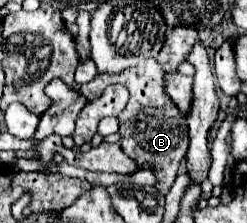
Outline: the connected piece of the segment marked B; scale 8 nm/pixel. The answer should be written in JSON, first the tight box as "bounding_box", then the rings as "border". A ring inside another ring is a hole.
{"bounding_box":[80,59,188,193],"border":[[[146,59],[146,63],[128,67],[120,75],[98,75],[94,81],[84,83],[80,93],[84,97],[86,97],[86,91],[90,95],[100,95],[106,89],[106,85],[114,85],[114,83],[120,83],[130,91],[128,105],[124,107],[122,115],[118,115],[118,119],[120,119],[118,133],[122,137],[120,147],[136,163],[156,163],[158,183],[160,183],[156,187],[162,193],[166,193],[166,191],[170,191],[170,187],[178,175],[180,161],[186,157],[188,127],[186,127],[186,117],[178,111],[178,107],[174,107],[174,101],[164,93],[162,75],[164,75],[164,69],[160,67],[160,63],[156,59]]]}

